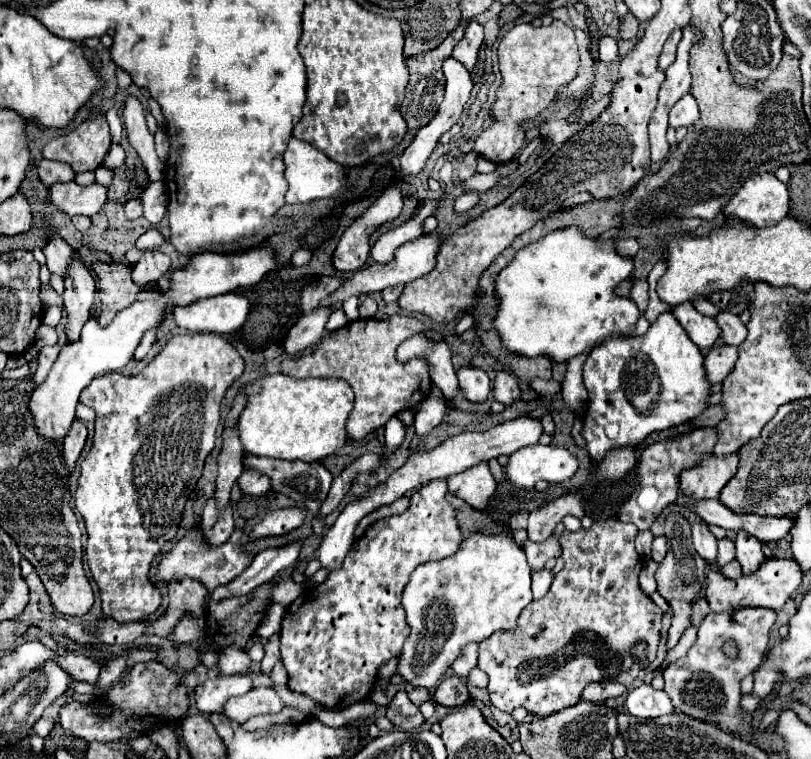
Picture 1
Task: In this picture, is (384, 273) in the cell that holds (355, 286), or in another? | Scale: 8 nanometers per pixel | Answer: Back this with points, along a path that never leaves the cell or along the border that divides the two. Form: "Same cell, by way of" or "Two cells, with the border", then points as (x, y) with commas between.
Same cell, by way of (370, 281)

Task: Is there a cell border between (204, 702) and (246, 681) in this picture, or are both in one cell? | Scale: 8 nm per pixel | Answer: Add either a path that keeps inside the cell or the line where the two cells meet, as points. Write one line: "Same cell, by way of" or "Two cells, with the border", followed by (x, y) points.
Same cell, by way of (224, 690)

